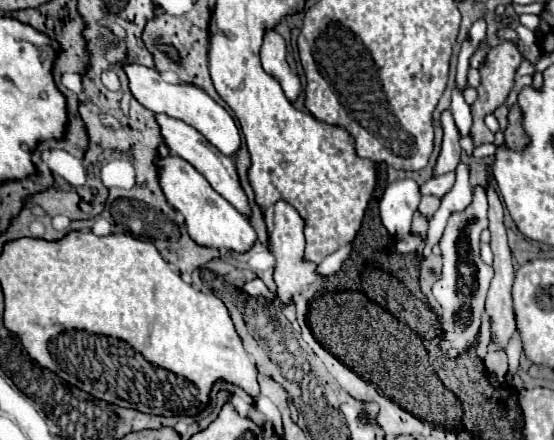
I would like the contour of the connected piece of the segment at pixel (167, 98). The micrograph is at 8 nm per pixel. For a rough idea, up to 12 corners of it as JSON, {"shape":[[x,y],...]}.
{"shape":[[124,65],[132,95],[188,123],[234,159],[240,133],[224,107],[156,69]]}

